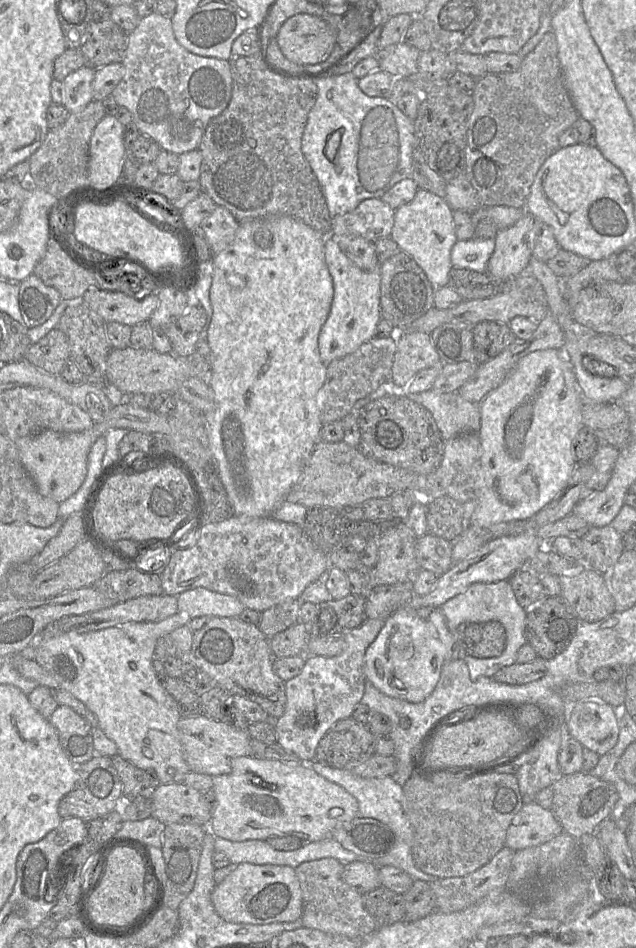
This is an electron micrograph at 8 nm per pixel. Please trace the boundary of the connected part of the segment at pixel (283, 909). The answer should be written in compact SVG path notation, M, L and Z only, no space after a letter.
M241 863L221 883L216 884L211 900L217 914L232 923L289 923L300 919L303 913L302 891L295 868L284 865Z

